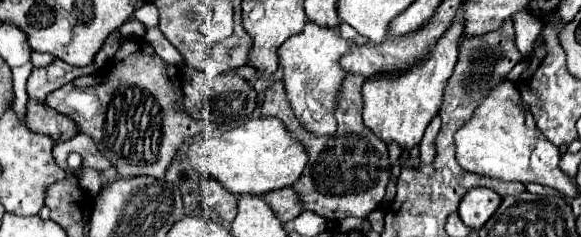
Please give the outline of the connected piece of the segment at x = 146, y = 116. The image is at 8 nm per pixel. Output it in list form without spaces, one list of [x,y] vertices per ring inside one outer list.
[[[123,41],[121,49],[115,53],[115,61],[109,63],[107,79],[101,85],[91,87],[91,93],[99,99],[97,113],[91,119],[81,117],[65,105],[65,95],[71,89],[73,85],[63,85],[49,93],[47,105],[61,115],[71,117],[77,123],[79,133],[89,135],[123,177],[151,175],[161,179],[183,141],[199,135],[205,127],[203,121],[173,109],[173,103],[181,99],[181,77],[177,69],[167,65],[145,41]]]

